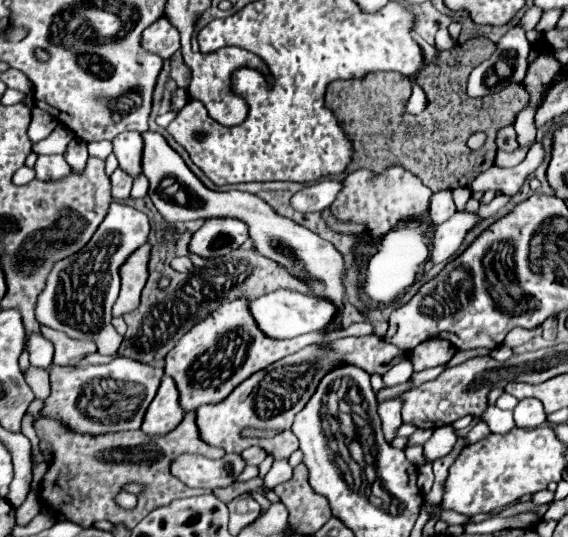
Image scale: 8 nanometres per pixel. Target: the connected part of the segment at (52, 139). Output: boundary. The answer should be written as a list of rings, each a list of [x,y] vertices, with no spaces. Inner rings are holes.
[[[58,124],[54,128],[54,132],[44,138],[38,146],[34,146],[32,150],[40,156],[40,154],[64,154],[66,152],[66,146],[68,146],[68,140],[72,140],[74,134],[68,132],[68,128],[62,128],[62,124]]]

